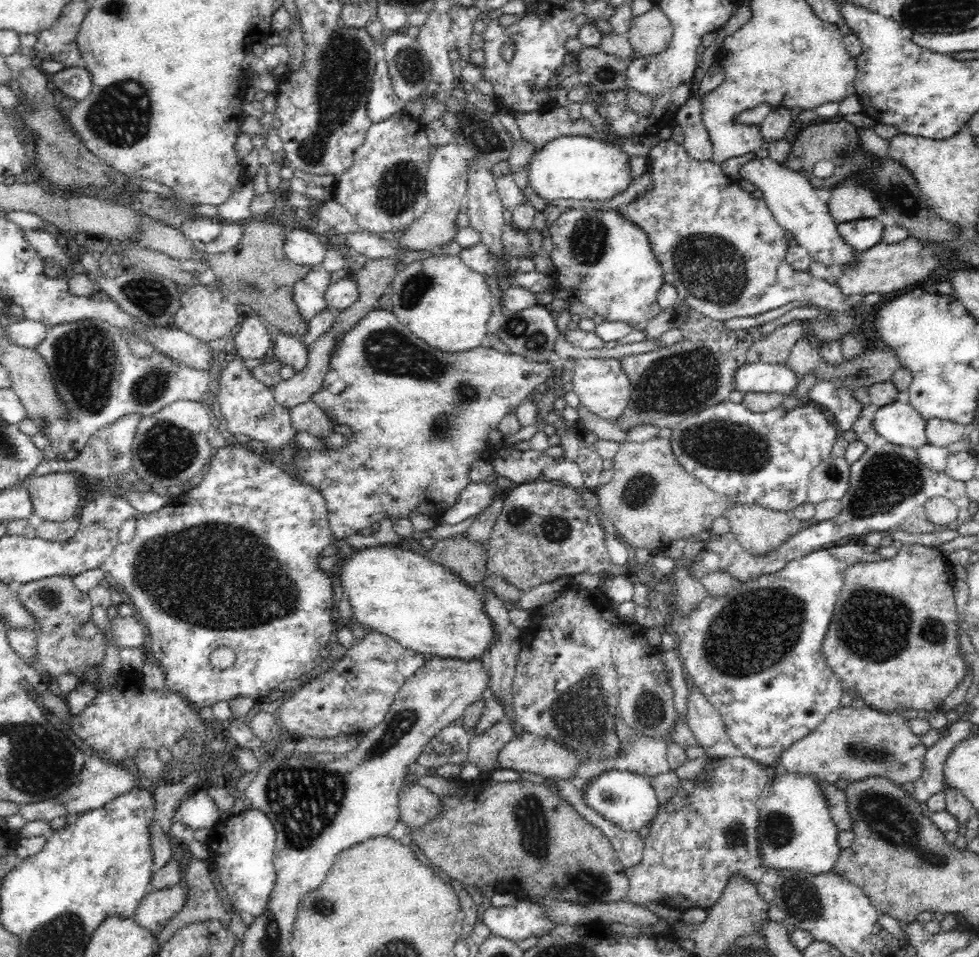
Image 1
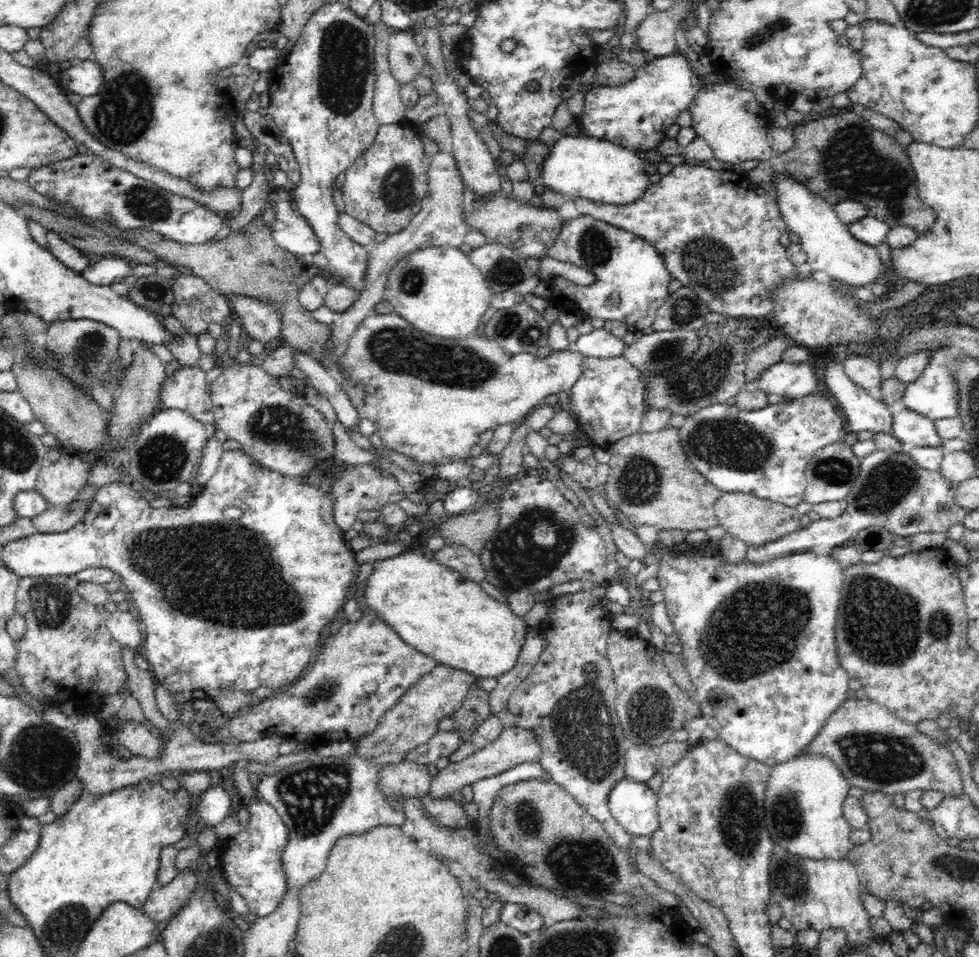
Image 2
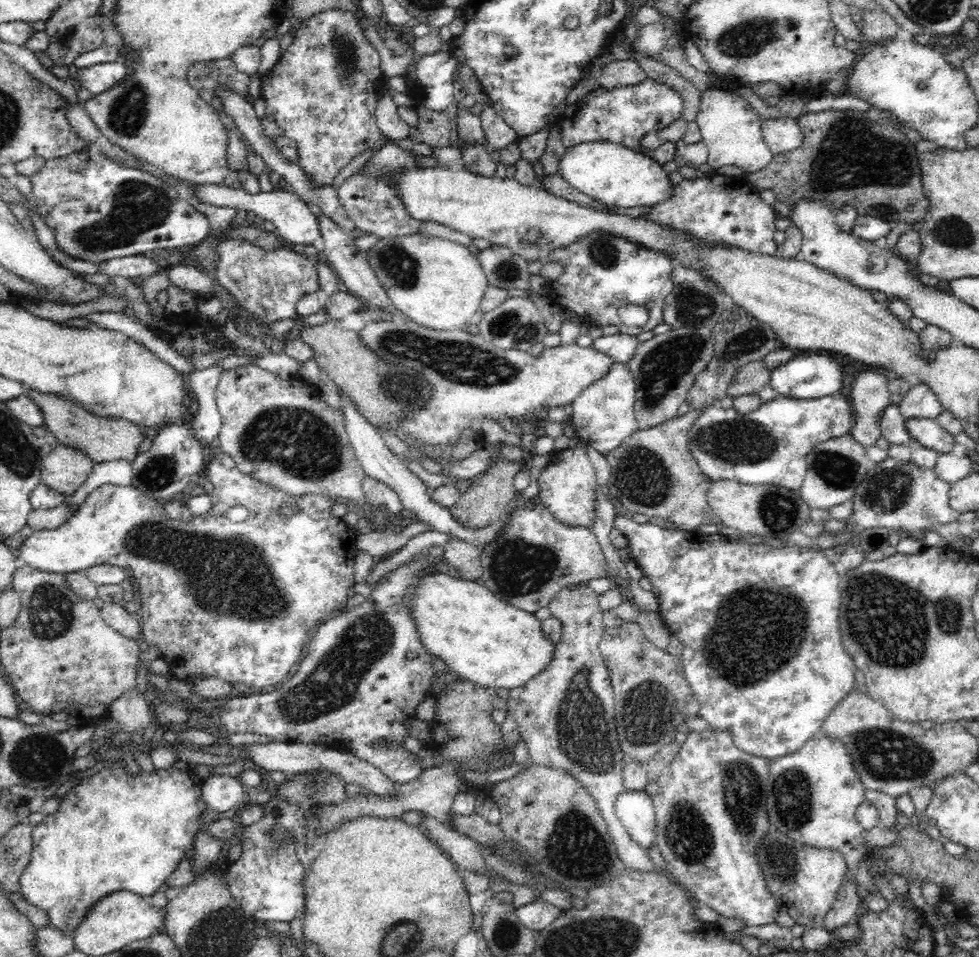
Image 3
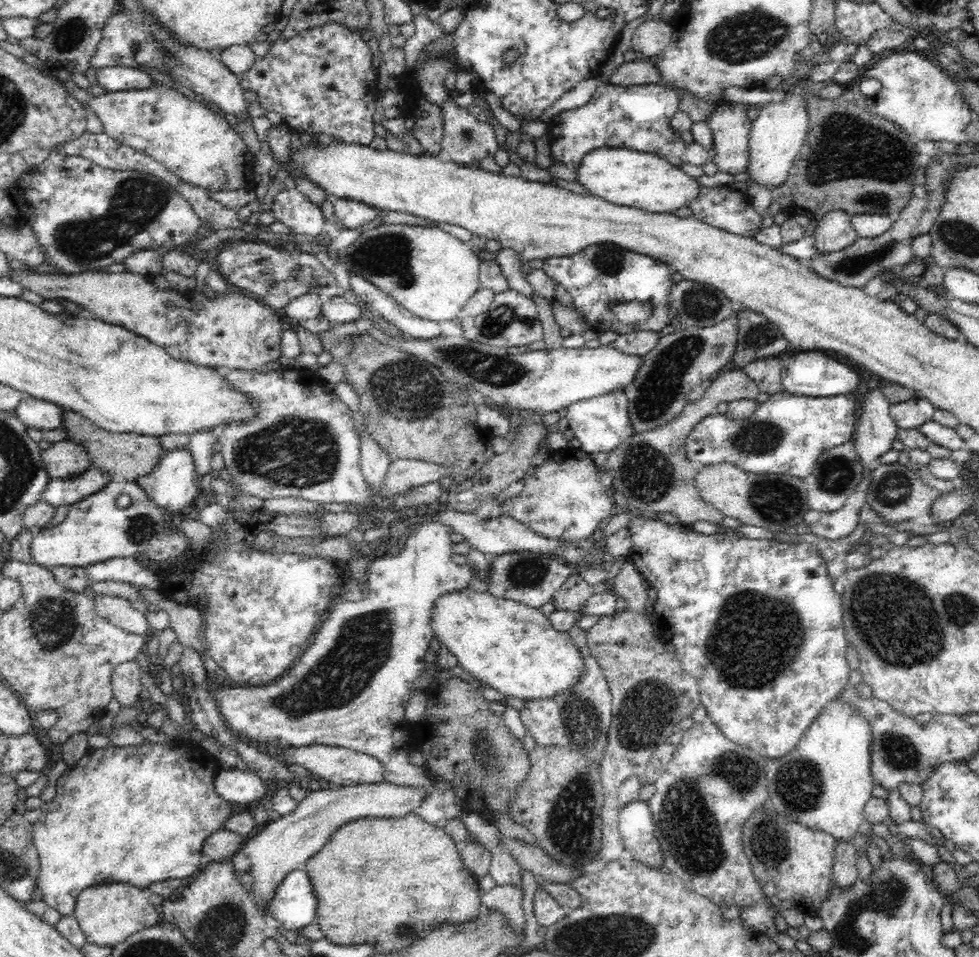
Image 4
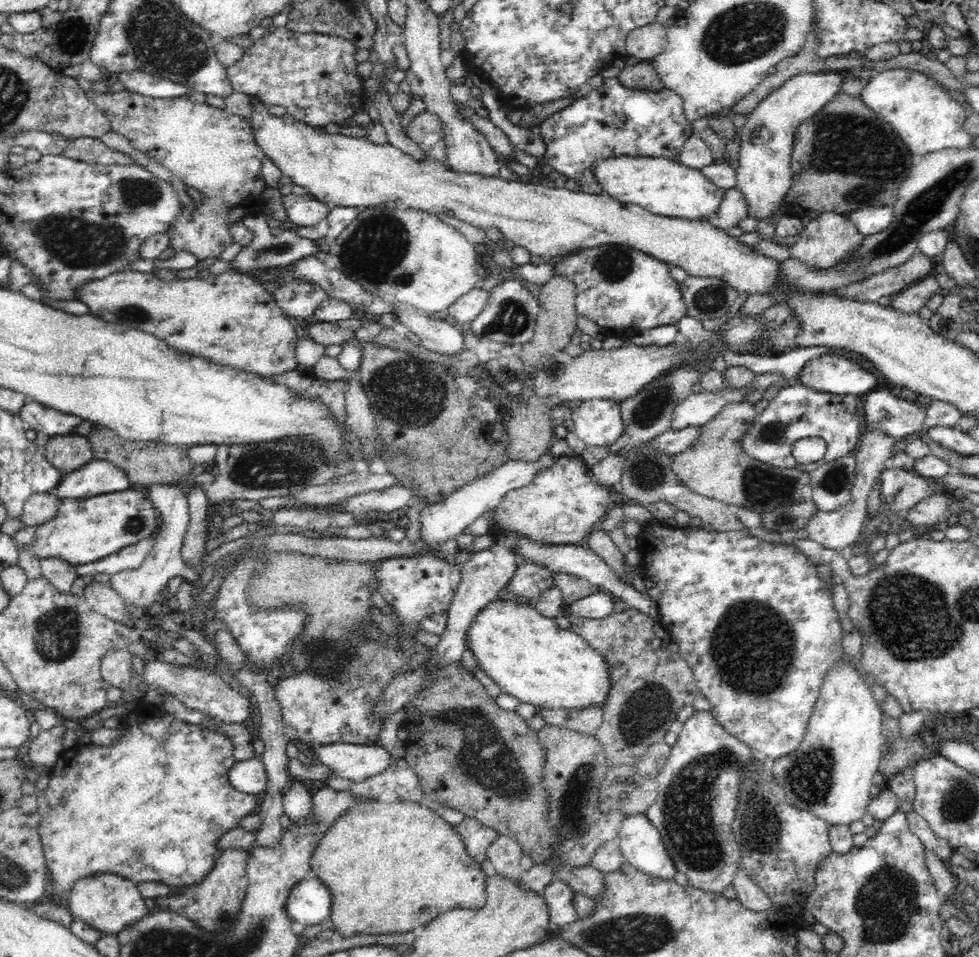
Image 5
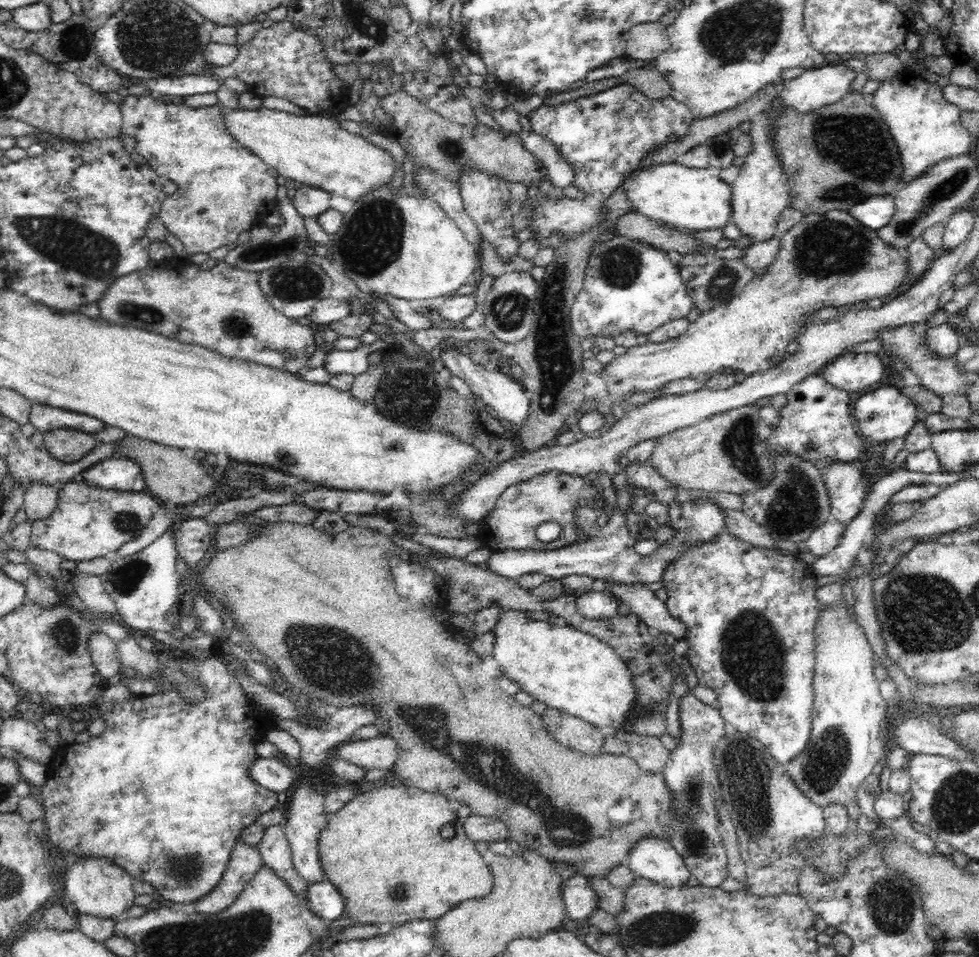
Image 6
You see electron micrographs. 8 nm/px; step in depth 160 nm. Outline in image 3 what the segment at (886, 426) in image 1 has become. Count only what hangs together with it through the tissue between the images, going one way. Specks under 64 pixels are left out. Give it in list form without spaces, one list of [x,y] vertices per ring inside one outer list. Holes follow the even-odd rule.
[[[914,419],[904,422],[912,439],[923,448],[932,448],[939,454],[948,454],[955,445],[954,436],[944,430],[935,419]]]

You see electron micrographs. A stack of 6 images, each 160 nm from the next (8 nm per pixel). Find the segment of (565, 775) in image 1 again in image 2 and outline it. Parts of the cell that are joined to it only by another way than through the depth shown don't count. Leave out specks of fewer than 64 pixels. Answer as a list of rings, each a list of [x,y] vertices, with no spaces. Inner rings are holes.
[[[518,726],[506,727],[494,742],[490,742],[482,750],[474,752],[472,756],[460,762],[454,762],[454,764],[450,762],[444,769],[438,771],[436,776],[431,777],[425,793],[433,800],[450,800],[452,793],[461,791],[467,784],[506,772],[522,762],[539,762],[538,741],[535,740],[534,733],[529,730]]]

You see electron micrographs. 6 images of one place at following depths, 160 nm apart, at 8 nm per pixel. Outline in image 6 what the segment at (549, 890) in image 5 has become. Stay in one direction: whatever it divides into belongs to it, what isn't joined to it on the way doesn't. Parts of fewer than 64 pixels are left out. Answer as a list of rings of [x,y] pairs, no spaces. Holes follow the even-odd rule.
[[[577,872],[575,876],[568,878],[563,890],[566,916],[570,920],[588,919],[590,914],[596,913],[600,908],[601,898],[591,878]]]

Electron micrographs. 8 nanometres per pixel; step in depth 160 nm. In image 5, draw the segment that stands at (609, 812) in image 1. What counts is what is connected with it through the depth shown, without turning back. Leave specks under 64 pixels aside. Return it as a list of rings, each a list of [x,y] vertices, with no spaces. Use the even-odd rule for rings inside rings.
[[[645,813],[624,818],[616,833],[621,854],[634,869],[663,881],[674,879],[678,872],[660,831]]]

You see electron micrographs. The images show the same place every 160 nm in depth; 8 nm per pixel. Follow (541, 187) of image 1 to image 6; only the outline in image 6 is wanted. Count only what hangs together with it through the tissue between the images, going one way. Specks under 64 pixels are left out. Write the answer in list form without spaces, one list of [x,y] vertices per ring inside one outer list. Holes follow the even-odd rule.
[[[660,163],[644,167],[640,172],[633,171],[620,185],[634,210],[670,227],[693,231],[723,229],[733,212],[733,187],[712,169]]]

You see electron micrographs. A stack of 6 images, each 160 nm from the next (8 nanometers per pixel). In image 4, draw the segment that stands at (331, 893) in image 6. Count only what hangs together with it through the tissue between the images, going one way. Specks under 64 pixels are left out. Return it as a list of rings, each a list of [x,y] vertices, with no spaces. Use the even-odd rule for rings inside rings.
[[[305,871],[290,872],[276,892],[270,909],[284,928],[298,931],[317,920],[317,896]]]

